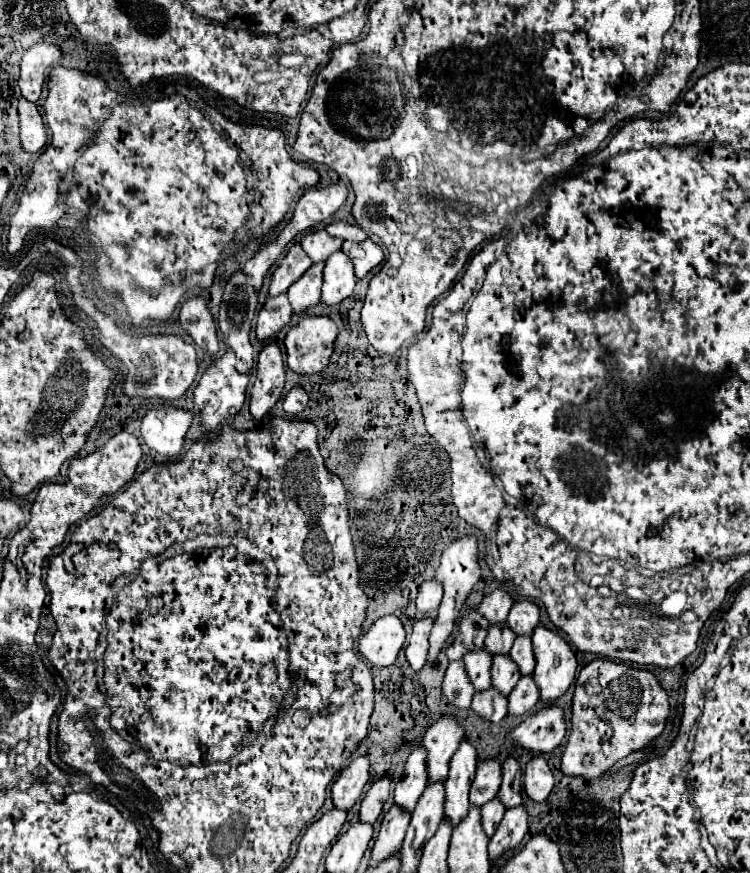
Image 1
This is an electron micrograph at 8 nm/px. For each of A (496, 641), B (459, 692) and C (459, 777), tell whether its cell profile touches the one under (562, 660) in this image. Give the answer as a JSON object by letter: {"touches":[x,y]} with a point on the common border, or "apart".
{"A":"apart","B":"apart","C":"apart"}

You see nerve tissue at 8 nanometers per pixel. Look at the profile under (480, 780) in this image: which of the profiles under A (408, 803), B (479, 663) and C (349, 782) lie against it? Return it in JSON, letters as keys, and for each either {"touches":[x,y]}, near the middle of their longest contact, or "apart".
{"A":"apart","B":"apart","C":"apart"}

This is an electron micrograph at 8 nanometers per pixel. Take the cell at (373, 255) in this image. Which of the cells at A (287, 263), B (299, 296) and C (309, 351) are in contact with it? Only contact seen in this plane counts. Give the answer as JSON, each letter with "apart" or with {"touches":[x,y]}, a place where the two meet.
{"A":"apart","B":"apart","C":"apart"}

